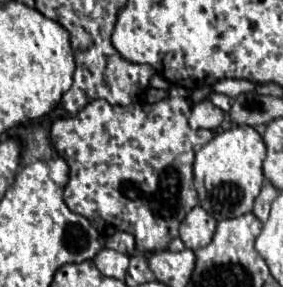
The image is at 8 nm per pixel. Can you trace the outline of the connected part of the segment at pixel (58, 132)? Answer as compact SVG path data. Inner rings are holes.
M174 84L168 86L168 96L160 102L160 104L144 104L144 102L136 102L136 104L130 104L130 106L110 106L106 100L94 100L90 102L86 108L82 108L76 118L60 118L52 124L52 144L58 152L60 158L66 160L66 164L70 166L70 180L64 188L64 202L66 206L76 212L76 214L82 214L84 218L90 220L90 224L102 234L102 236L110 236L112 234L112 228L114 230L124 230L128 234L134 234L136 238L136 250L138 252L156 252L156 250L166 250L168 248L168 242L172 238L178 236L178 226L180 222L184 220L184 216L198 204L198 194L194 190L194 174L193 163L195 154L206 142L210 142L214 138L214 134L210 130L192 130L188 126L188 116L190 116L190 92L182 90L180 86L176 88Z

